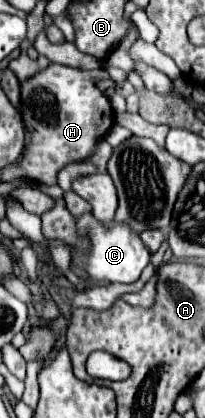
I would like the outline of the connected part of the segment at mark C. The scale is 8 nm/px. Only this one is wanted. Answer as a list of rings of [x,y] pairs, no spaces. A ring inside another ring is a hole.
[[[92,214],[80,216],[76,220],[76,226],[78,226],[78,232],[82,236],[90,236],[92,252],[86,256],[78,248],[74,248],[72,250],[72,260],[74,260],[74,264],[82,266],[84,272],[88,272],[90,278],[110,280],[110,282],[124,282],[124,284],[132,284],[140,278],[142,270],[150,262],[150,252],[142,244],[140,236],[130,230],[130,226],[116,224],[116,222],[114,224],[104,224],[104,222],[98,222]],[[86,228],[90,228],[90,232],[86,232]]]

